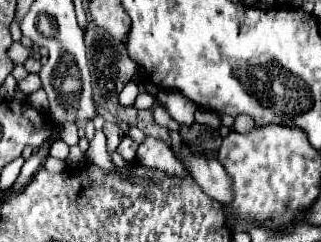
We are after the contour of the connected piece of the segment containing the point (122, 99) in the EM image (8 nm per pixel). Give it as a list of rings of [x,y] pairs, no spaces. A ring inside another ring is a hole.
[[[131,81],[129,85],[125,85],[123,93],[119,93],[119,103],[121,103],[123,107],[127,107],[127,105],[133,105],[133,101],[135,101],[137,93],[139,93],[139,89],[137,89],[137,85]]]

